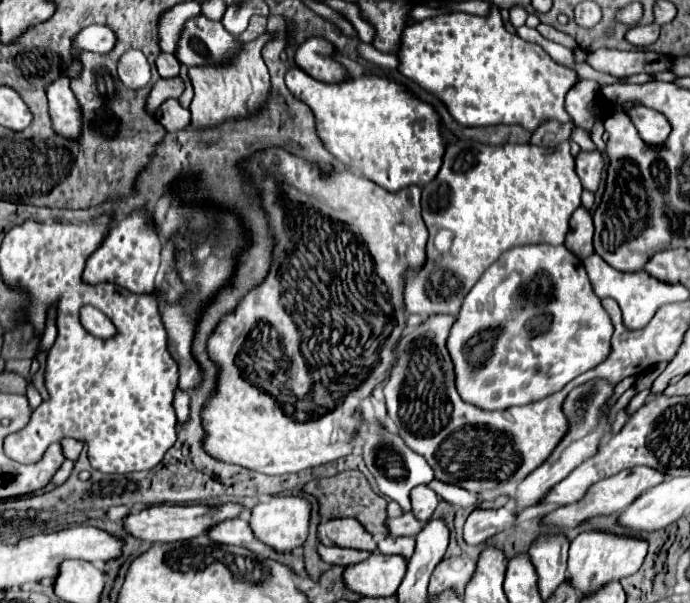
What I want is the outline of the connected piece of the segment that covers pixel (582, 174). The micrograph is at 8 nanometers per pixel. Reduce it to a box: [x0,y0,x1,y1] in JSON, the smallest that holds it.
[576,151,602,191]

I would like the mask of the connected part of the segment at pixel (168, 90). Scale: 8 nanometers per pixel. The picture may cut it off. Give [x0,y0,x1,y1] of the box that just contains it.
[148,76,185,113]

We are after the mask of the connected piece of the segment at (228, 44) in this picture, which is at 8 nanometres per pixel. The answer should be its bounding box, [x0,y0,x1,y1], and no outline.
[176,15,242,67]

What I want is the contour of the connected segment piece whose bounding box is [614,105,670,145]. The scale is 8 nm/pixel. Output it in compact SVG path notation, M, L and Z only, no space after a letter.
M620 105L614 107L614 111L622 111L626 113L634 127L638 129L640 137L648 143L648 145L662 145L670 133L670 125L666 121L666 117L654 109L648 109L648 107L642 107L642 105L636 105L636 107L630 107L630 109L624 109Z

